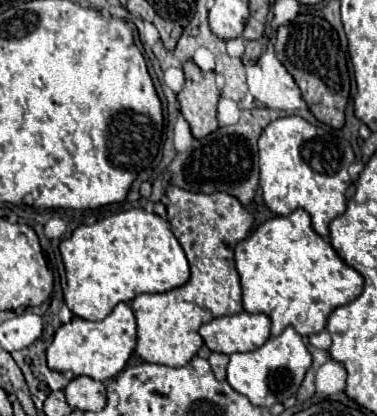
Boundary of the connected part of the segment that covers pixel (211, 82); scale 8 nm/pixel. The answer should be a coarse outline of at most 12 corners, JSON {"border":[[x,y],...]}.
{"border":[[184,64],[180,112],[192,136],[218,130],[214,72]]}

